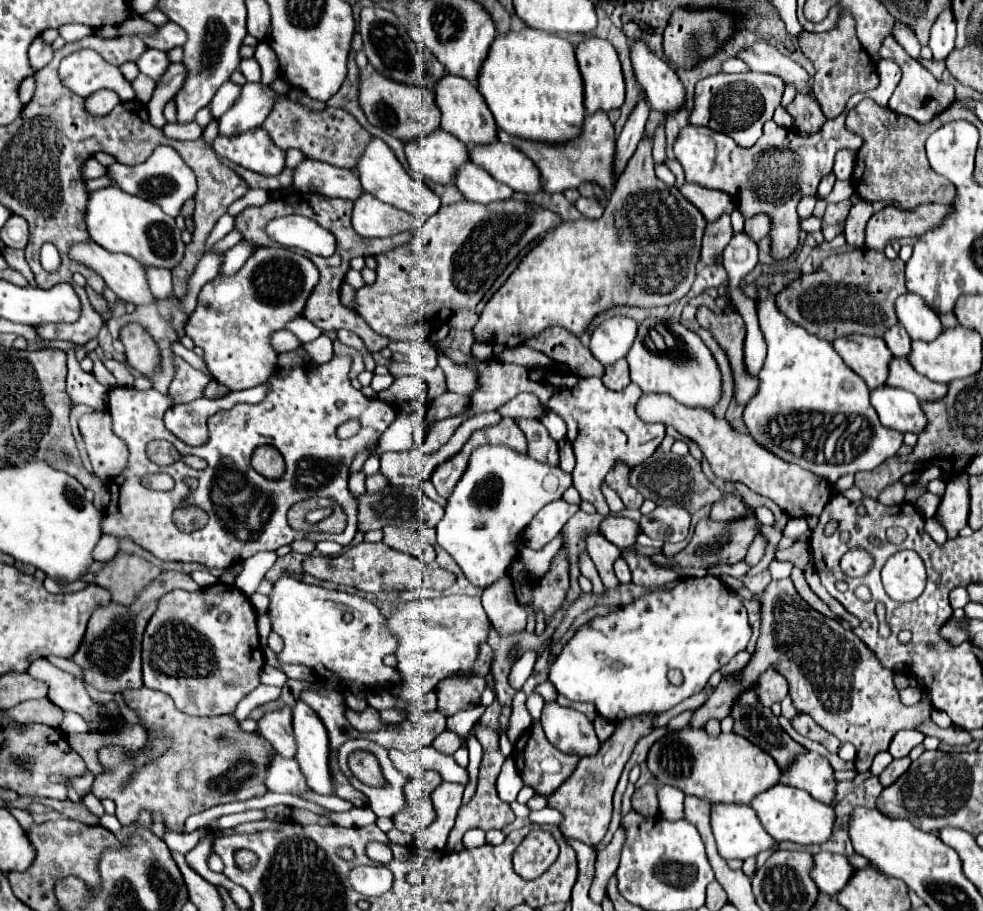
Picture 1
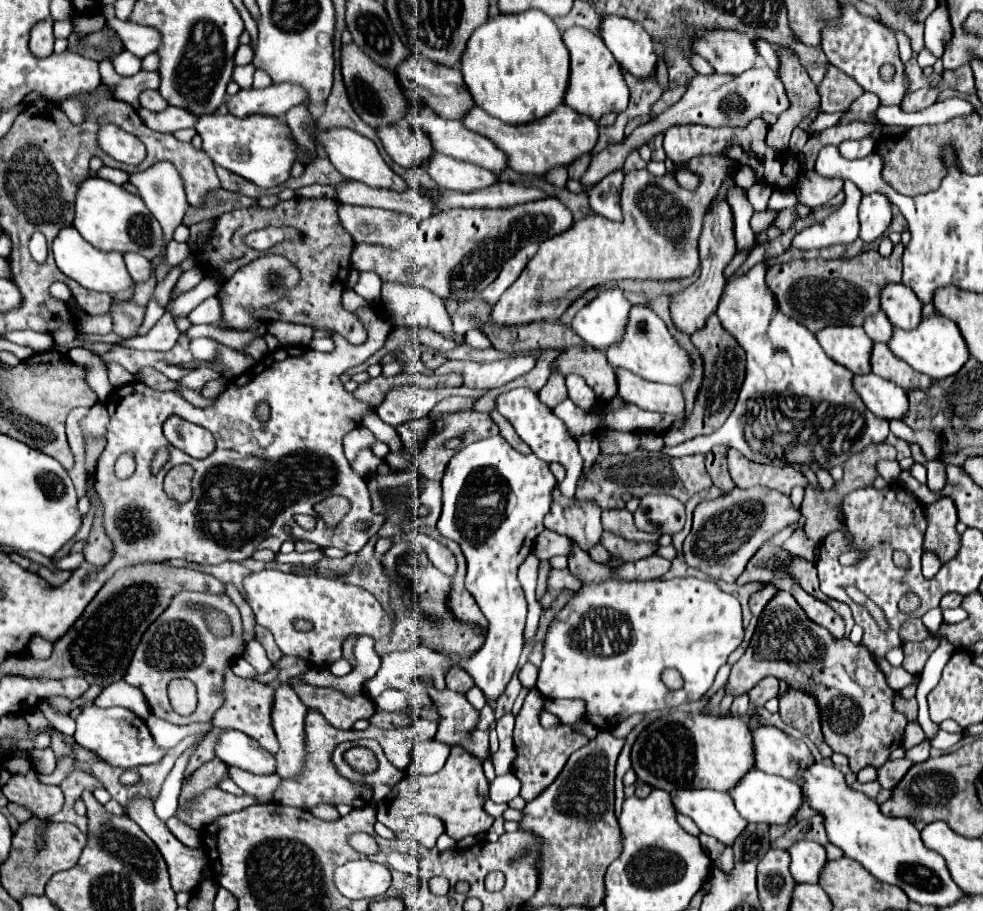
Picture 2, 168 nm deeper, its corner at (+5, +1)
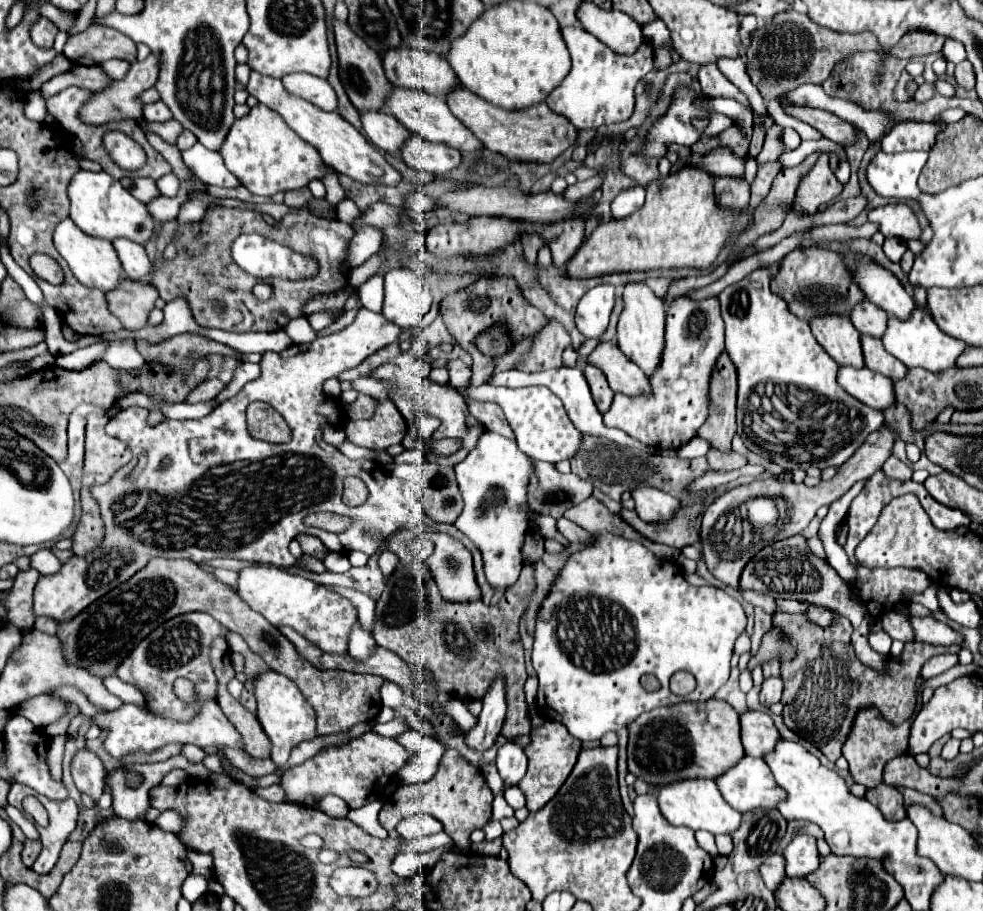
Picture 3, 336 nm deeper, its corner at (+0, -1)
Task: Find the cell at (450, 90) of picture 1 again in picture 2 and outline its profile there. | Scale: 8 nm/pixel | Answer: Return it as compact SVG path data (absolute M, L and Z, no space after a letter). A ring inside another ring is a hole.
M412 54L396 70L396 76L400 80L400 86L404 86L404 92L412 100L424 100L424 104L428 108L432 108L438 116L442 116L446 120L464 120L462 116L468 114L470 108L474 106L474 100L462 80L460 68L446 68L446 66L440 66L440 64L424 58L422 54Z

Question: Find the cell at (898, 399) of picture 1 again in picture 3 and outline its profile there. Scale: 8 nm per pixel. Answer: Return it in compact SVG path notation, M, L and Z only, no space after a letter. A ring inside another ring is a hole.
M841 366L837 370L837 382L847 394L871 408L885 410L895 404L893 380L877 372L871 372L869 368Z

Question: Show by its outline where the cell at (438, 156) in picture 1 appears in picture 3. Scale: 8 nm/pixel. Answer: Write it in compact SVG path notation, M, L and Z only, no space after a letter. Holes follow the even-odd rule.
M359 112L363 130L367 134L367 138L381 150L391 152L391 154L399 154L401 144L405 142L405 138L411 136L411 132L407 132L391 114L387 112Z

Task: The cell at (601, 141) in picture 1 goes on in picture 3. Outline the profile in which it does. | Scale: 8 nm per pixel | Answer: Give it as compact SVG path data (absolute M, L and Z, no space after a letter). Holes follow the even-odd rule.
M457 86L447 94L447 106L453 116L467 128L487 150L499 152L509 160L521 162L553 162L559 154L563 154L569 146L577 142L577 128L567 122L561 114L549 110L545 102L529 106L525 110L501 110L467 90L465 86Z

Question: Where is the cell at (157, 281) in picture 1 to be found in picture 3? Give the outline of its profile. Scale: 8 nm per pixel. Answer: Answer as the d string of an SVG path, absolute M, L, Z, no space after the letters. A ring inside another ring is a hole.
M115 238L113 248L123 264L125 276L131 280L143 280L151 272L151 260L145 254L145 248L129 238Z

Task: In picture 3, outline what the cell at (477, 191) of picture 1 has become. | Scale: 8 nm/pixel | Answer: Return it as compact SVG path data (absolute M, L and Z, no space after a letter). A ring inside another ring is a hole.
M411 134L401 146L401 160L429 174L445 174L459 166L461 154L447 144L427 142L419 134Z

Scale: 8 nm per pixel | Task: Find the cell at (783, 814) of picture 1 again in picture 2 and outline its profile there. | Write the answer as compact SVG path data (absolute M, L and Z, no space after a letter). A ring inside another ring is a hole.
M752 768L752 772L748 772L748 776L744 776L744 780L734 788L734 792L730 796L734 798L736 810L740 812L740 816L746 822L768 824L768 826L788 824L804 802L804 796L802 796L798 784L788 782L778 776L768 776L768 774L760 772L758 768Z

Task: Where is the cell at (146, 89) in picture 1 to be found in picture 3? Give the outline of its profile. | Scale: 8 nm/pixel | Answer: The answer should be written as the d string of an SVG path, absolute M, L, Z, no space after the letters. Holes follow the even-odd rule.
M159 100L155 104L147 104L145 106L145 120L147 122L167 122L171 116L171 110Z

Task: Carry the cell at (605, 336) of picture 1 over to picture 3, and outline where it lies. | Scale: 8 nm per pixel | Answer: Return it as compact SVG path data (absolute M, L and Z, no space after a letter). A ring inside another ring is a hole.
M599 284L591 288L579 302L575 322L585 338L597 338L607 330L609 316L615 304L615 288L611 284Z

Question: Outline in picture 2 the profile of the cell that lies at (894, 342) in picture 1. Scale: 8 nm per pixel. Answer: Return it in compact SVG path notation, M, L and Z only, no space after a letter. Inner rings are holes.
M880 312L876 316L870 316L866 322L864 322L864 330L866 334L874 340L874 342L890 342L892 338L892 332L894 332L894 326L890 324L890 320Z

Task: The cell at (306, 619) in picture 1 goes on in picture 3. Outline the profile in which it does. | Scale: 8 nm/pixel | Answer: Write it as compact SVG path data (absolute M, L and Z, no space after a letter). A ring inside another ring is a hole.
M257 564L239 570L237 594L249 608L263 614L273 626L291 626L329 654L343 654L347 650L349 630L357 622L357 610L349 600L329 592L325 586L275 566Z

